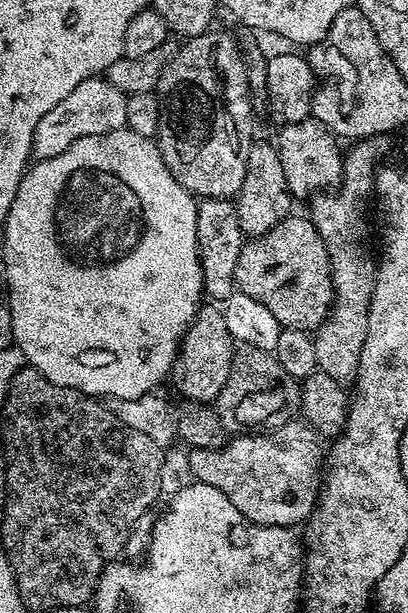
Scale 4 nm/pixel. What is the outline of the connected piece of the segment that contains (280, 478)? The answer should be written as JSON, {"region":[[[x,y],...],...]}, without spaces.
{"region":[[[295,418],[291,424],[282,424],[278,428],[278,436],[270,432],[267,436],[250,436],[254,434],[238,434],[222,448],[196,448],[189,454],[190,472],[195,481],[200,484],[213,486],[220,490],[244,518],[260,526],[276,526],[277,528],[293,529],[294,524],[309,521],[314,507],[318,505],[318,493],[324,465],[328,459],[328,444],[312,425]]]}

